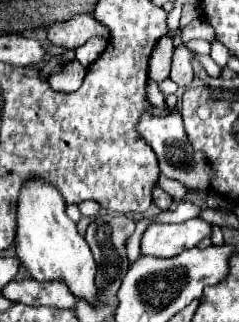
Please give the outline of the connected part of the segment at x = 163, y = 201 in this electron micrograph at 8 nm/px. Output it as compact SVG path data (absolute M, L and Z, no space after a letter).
M154 186L154 190L152 190L152 196L154 196L154 204L156 204L160 210L168 210L168 208L170 208L170 204L172 204L172 198L170 198L166 192L158 190L158 186Z

